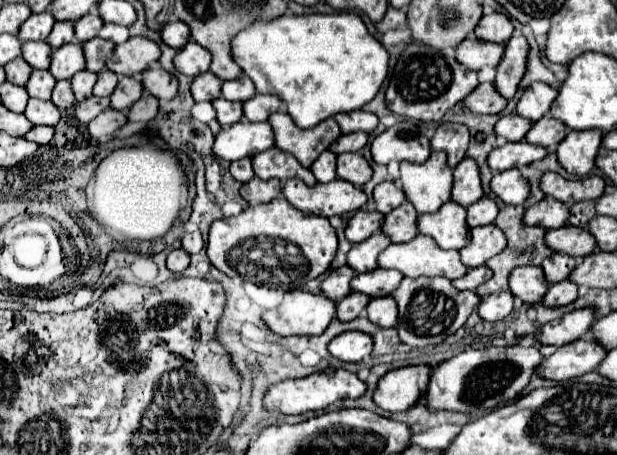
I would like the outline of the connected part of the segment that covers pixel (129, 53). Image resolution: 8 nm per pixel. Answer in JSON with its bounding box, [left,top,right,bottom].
[107,36,161,76]

